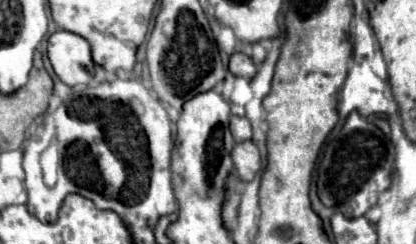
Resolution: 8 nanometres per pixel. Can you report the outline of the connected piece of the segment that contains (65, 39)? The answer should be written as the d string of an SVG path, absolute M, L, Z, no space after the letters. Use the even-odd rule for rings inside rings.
M57 30L49 38L47 54L55 74L69 86L87 84L95 74L89 42L79 34Z

